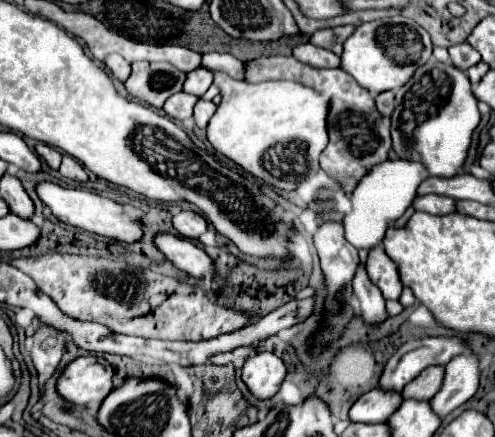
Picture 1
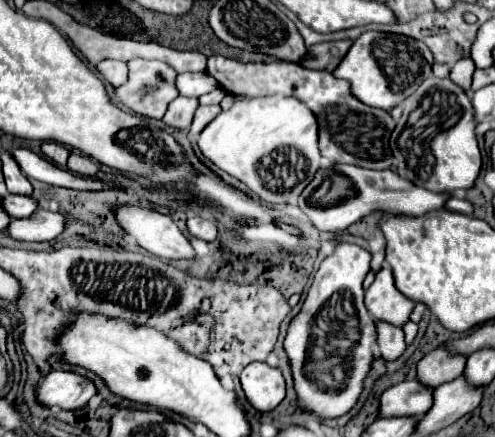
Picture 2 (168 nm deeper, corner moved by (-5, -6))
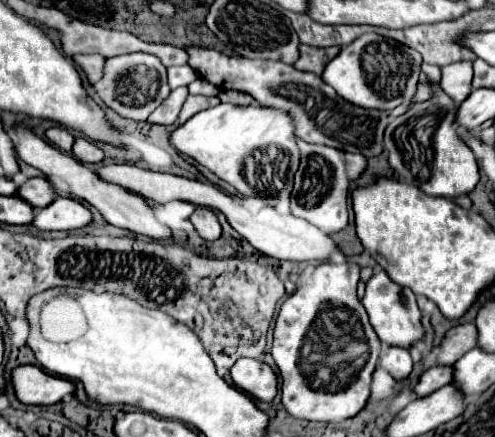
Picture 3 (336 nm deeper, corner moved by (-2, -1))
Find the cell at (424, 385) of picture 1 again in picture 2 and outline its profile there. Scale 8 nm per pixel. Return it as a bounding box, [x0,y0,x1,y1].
[418,346,466,388]

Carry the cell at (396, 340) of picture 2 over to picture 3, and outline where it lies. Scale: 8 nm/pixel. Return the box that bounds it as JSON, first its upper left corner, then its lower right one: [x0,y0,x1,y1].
[379,345,413,379]

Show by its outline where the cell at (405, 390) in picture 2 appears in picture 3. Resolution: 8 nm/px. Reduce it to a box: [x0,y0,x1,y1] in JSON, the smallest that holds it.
[413,367,453,397]

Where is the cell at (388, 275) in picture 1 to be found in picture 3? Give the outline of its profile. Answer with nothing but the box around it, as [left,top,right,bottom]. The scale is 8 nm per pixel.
[363,271,423,349]

